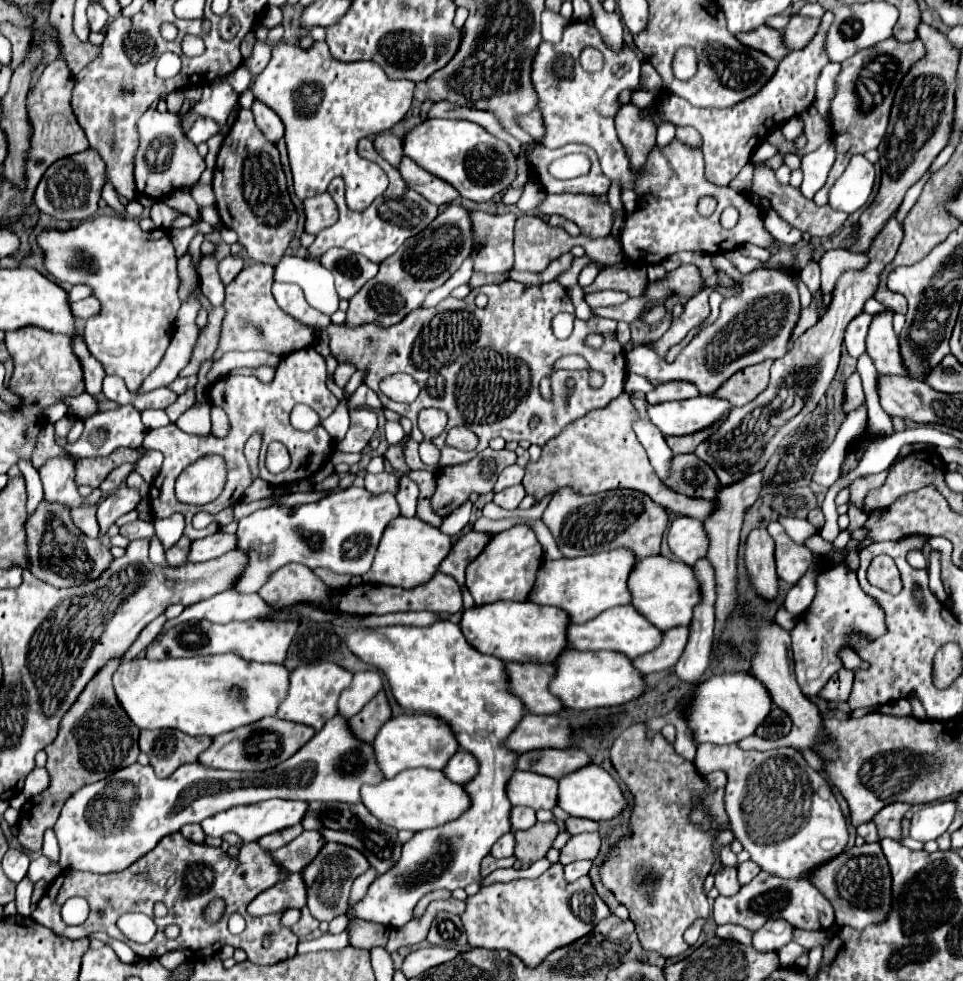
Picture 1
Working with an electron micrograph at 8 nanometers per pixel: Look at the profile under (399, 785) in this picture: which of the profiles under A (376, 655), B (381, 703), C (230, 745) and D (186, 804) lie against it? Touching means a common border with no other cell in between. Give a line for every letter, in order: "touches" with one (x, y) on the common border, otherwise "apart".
A: touches (452, 819)
B: apart
C: apart
D: touches (368, 784)

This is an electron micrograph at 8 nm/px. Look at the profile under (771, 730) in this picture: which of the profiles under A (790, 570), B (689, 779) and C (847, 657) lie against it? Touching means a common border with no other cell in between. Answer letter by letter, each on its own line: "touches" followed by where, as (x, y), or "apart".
A: apart
B: apart
C: apart

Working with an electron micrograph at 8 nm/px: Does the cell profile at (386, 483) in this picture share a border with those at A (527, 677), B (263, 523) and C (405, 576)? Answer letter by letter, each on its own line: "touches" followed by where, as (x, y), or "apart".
A: apart
B: touches (378, 493)
C: apart

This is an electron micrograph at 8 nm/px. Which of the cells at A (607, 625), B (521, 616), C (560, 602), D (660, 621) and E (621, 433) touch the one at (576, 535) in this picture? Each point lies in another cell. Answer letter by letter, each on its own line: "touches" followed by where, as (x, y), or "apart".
A: apart
B: apart
C: touches (603, 550)
D: touches (648, 556)
E: touches (614, 489)

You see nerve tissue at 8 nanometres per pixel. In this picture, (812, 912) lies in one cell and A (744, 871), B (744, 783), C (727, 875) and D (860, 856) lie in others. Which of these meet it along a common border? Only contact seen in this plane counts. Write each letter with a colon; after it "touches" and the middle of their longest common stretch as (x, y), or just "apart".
A: touches (751, 880)
B: touches (783, 877)
C: touches (731, 895)
D: touches (825, 897)

